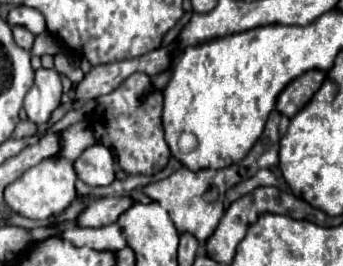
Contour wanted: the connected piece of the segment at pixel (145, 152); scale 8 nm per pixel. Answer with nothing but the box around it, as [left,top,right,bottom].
[92,73,170,175]

